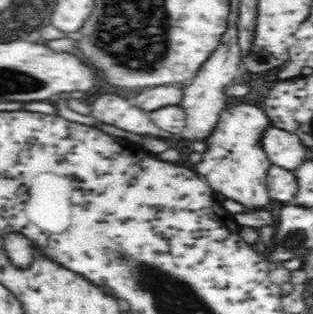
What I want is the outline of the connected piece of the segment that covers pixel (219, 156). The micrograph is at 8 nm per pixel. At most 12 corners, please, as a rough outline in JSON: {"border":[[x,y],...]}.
{"border":[[222,111],[194,169],[246,211],[272,201],[265,111]]}

